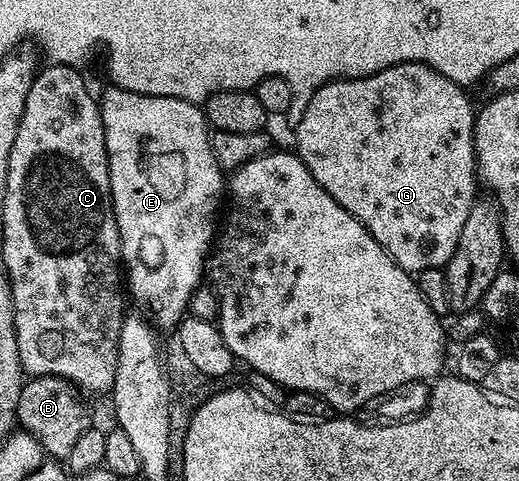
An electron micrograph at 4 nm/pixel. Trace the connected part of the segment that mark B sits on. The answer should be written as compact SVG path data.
M32 377L25 380L22 395L18 399L16 419L19 428L35 439L48 452L49 457L67 462L71 448L78 435L90 428L88 409L80 405L81 394L68 381L61 377Z

